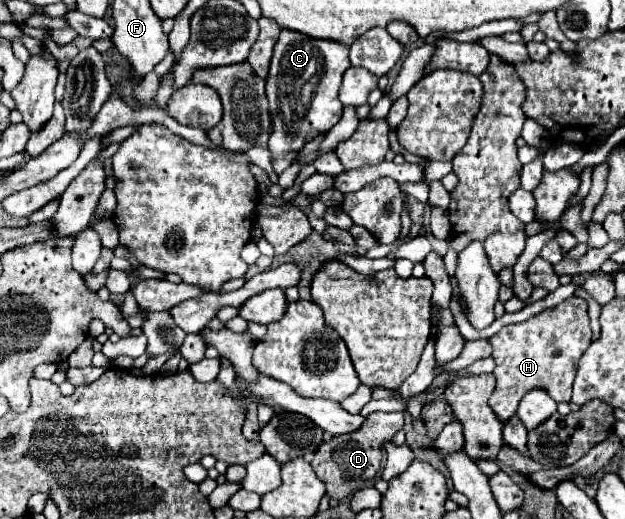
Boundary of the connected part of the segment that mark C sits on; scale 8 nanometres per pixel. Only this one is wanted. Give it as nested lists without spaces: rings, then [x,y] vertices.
[[[282,30],[274,48],[270,74],[266,78],[266,96],[270,102],[270,114],[274,132],[270,134],[268,148],[274,156],[274,172],[280,174],[298,158],[298,150],[320,132],[328,132],[342,116],[342,102],[338,100],[338,88],[344,70],[350,66],[348,46],[336,40],[316,40],[294,30]]]

